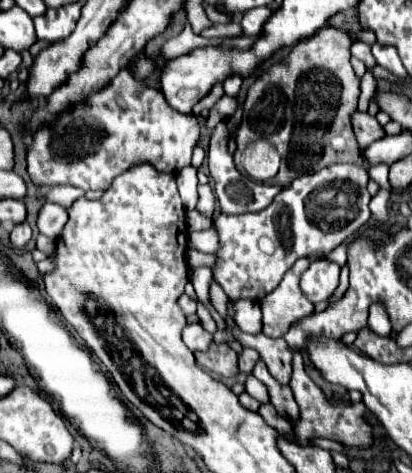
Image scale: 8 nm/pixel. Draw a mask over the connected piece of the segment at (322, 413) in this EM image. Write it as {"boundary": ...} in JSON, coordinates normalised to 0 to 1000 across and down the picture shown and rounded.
{"boundary":[[[716,746],[709,761],[709,797],[704,797],[704,822],[718,839],[718,852],[728,860],[728,890],[714,903],[714,932],[728,941],[748,941],[757,924],[791,924],[791,928],[811,928],[840,945],[898,945],[903,937],[903,907],[898,899],[883,890],[883,856],[879,852],[811,852],[796,848],[782,831],[782,822],[743,793],[738,780],[740,763],[733,746]]]}

